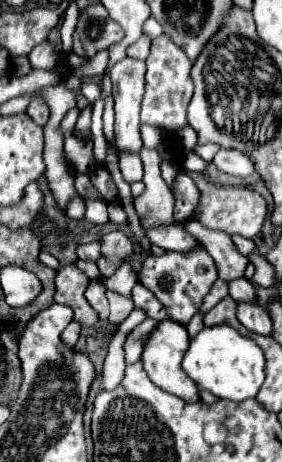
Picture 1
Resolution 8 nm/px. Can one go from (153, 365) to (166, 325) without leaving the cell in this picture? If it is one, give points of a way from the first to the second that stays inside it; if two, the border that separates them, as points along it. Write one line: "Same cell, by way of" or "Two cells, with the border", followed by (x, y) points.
Same cell, by way of (156, 346)

